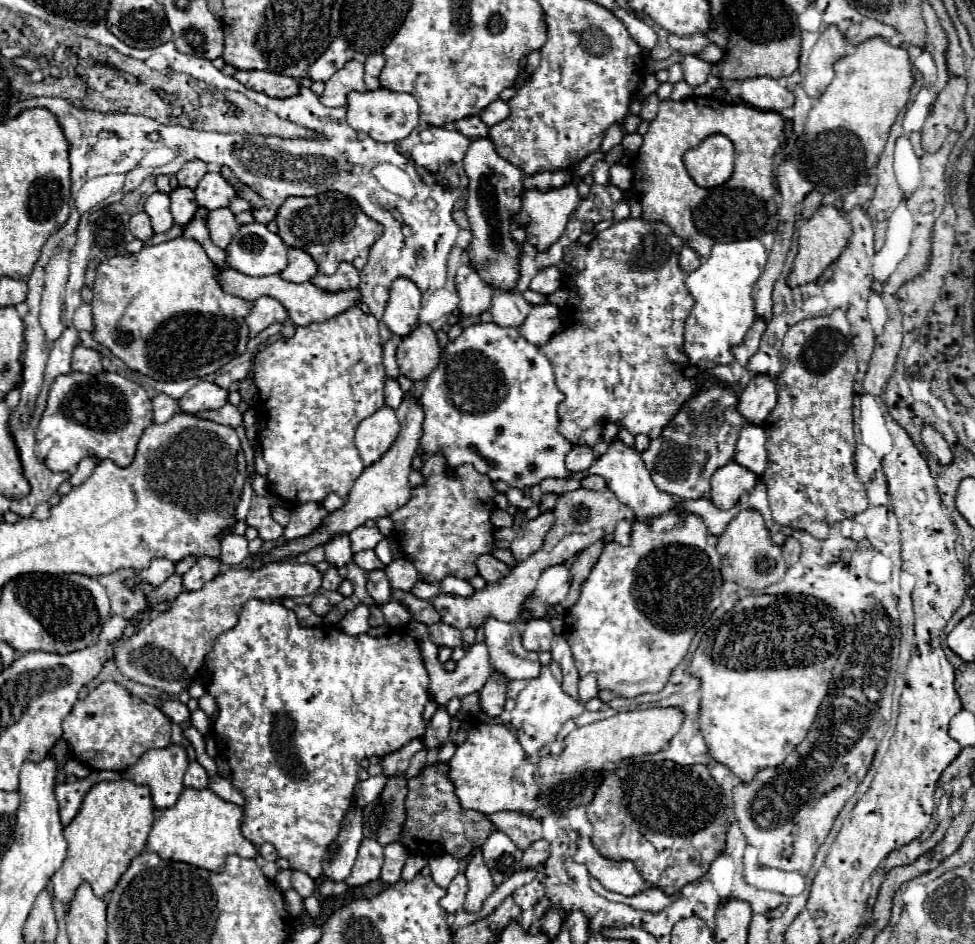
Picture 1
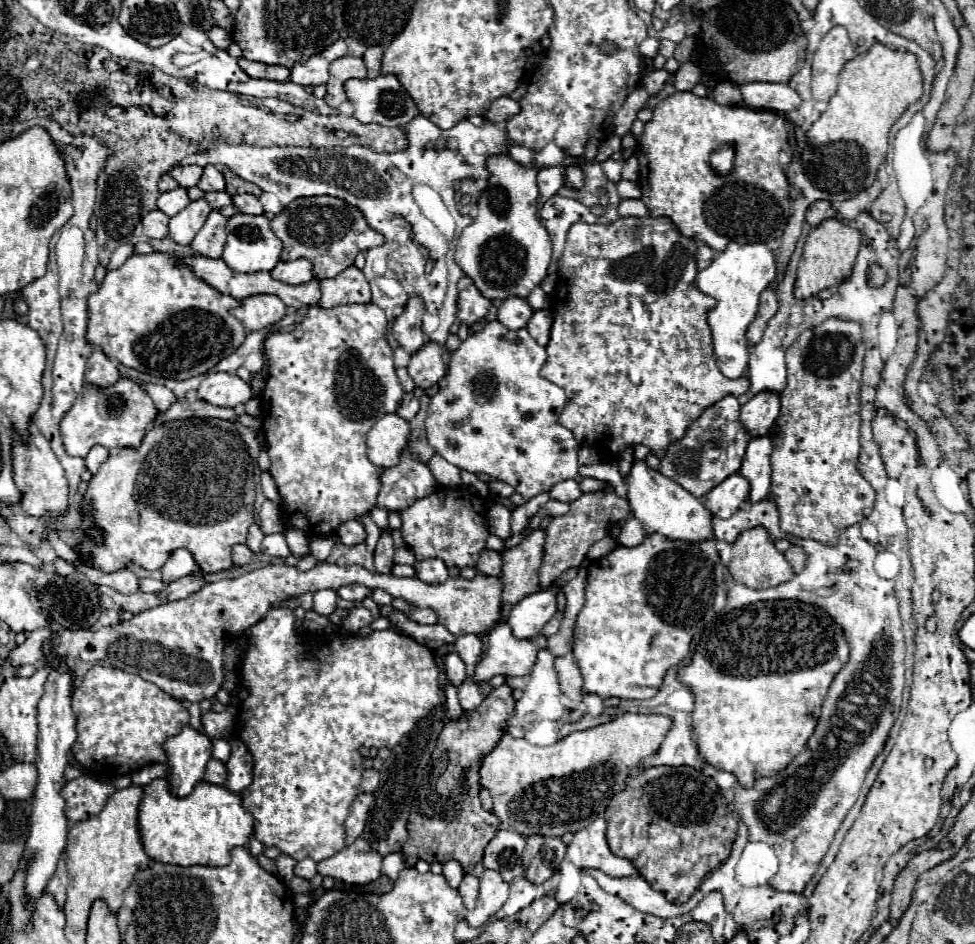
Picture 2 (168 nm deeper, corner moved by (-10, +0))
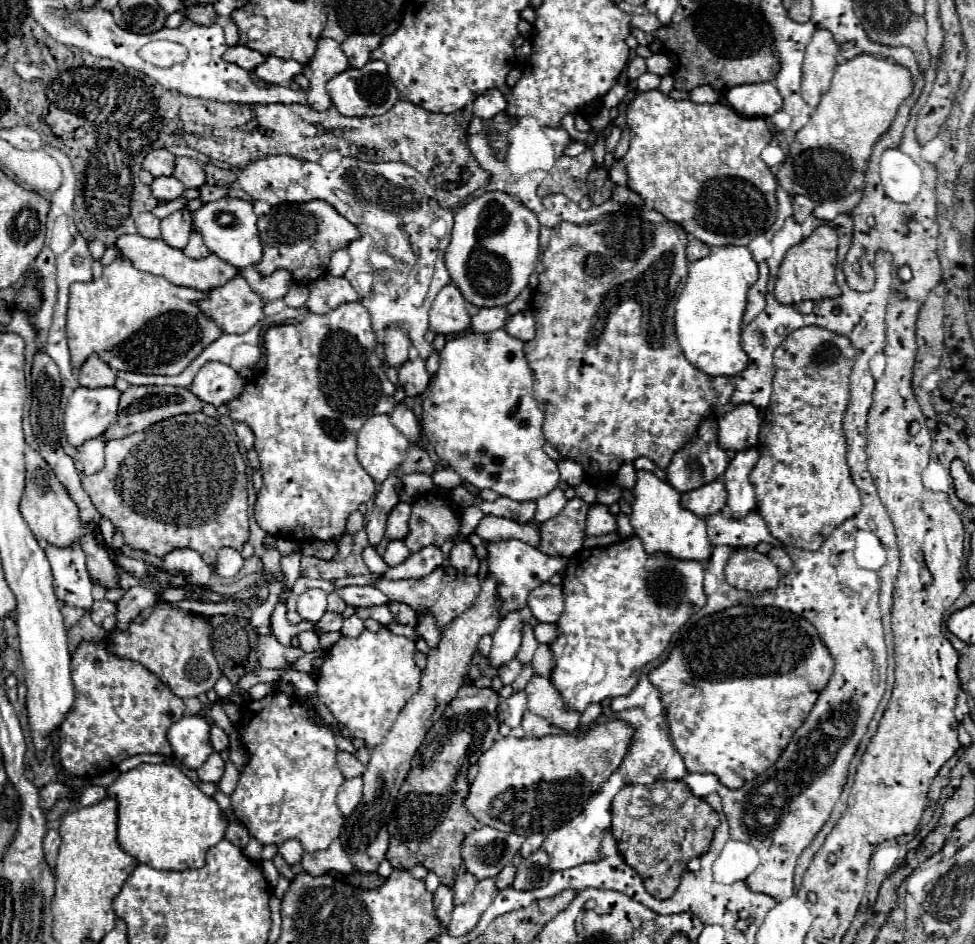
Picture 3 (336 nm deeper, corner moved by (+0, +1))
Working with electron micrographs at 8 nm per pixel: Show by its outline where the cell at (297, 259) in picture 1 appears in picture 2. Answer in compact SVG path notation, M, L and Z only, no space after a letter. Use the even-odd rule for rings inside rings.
M306 258L278 262L276 268L270 272L276 280L286 284L304 284L314 280L314 264Z

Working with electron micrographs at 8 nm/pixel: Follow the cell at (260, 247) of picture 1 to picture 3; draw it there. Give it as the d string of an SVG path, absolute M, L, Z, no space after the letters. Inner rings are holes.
M222 197L218 201L204 203L200 209L192 211L192 229L202 235L206 247L238 269L256 265L262 259L262 245L256 221L258 217L252 211L252 203L232 197Z

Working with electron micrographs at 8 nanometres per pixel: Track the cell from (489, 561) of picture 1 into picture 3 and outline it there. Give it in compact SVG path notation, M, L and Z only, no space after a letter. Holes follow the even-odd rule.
M458 541L452 549L450 549L450 563L454 569L458 569L460 573L466 575L476 575L478 573L478 565L480 559L474 553L474 547L468 541Z

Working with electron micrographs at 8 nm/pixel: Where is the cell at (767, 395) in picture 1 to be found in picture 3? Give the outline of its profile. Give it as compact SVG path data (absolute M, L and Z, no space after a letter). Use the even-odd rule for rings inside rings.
M738 405L718 419L718 441L724 451L752 449L758 443L760 411L754 405Z

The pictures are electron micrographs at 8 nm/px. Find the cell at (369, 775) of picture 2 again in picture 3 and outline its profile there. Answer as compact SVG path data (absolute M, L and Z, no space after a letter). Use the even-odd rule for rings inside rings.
M338 751L336 755L338 755L340 771L342 771L342 775L344 775L346 779L350 779L350 777L358 777L358 775L364 773L366 767L364 767L354 755L350 755L350 753L346 753L346 751Z

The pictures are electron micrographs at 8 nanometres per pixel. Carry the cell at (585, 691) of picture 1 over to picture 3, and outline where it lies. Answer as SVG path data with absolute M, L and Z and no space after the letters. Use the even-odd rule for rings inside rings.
M590 705L584 713L582 713L582 719L580 719L580 725L582 727L590 727L602 713L602 707L600 705Z

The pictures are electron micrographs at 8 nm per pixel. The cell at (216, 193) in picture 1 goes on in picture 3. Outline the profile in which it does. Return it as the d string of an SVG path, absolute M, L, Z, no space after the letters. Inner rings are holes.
M176 157L176 169L174 169L172 175L176 179L180 179L186 187L192 187L192 189L198 189L206 181L204 179L204 169L192 157Z

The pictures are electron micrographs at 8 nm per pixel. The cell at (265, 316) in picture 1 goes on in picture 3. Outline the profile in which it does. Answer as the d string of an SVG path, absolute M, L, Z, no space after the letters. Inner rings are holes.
M240 275L216 289L210 289L206 299L198 301L196 305L200 305L202 313L212 317L212 321L216 321L224 333L246 333L264 317L262 299Z

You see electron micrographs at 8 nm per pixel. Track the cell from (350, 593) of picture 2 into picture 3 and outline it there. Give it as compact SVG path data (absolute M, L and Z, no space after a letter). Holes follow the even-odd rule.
M342 587L336 591L346 605L352 607L370 607L370 605L388 605L388 597L376 587Z

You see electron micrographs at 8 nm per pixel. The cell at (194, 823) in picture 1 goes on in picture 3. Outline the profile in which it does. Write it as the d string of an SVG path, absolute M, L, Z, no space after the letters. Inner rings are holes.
M140 763L138 767L120 773L120 777L106 789L106 797L118 803L118 843L132 855L138 863L146 863L154 869L184 871L204 865L206 851L216 845L226 831L228 821L224 819L218 803L212 797L206 797L176 765L150 765Z

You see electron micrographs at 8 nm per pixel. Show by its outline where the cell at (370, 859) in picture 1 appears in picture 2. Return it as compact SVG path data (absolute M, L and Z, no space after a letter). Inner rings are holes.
M358 838L336 856L318 862L318 872L344 884L368 884L380 878L382 860L384 858L370 848L364 838Z

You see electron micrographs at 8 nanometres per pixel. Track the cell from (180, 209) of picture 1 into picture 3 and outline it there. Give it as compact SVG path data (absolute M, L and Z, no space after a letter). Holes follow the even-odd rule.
M176 211L168 217L162 219L162 239L166 245L176 247L176 249L184 249L184 245L188 243L190 231L192 231L192 213L190 211Z

